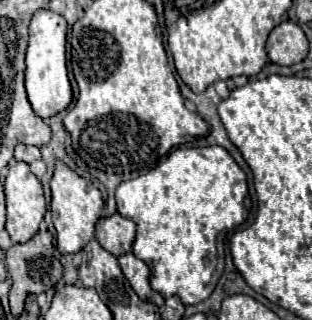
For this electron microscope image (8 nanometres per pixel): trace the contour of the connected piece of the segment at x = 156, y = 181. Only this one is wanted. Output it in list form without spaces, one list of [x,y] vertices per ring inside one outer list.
[[[221,146],[177,147],[162,158],[157,168],[121,182],[117,188],[117,210],[137,224],[133,254],[151,270],[151,286],[165,298],[179,296],[183,304],[197,304],[215,290],[225,268],[227,232],[245,222],[251,210],[247,176]]]

